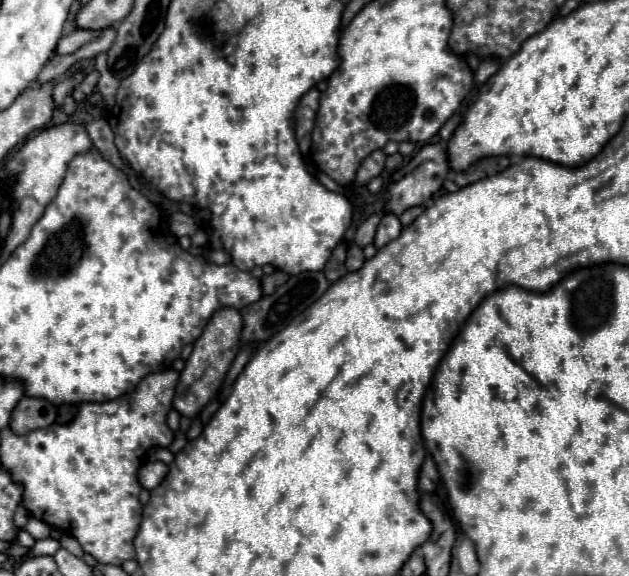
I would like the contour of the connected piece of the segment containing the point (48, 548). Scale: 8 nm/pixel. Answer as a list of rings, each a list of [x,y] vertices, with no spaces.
[[[42,539],[42,541],[36,541],[36,545],[30,549],[30,553],[24,555],[22,559],[34,557],[34,555],[54,555],[58,549],[60,549],[58,541],[54,541],[54,539]]]

